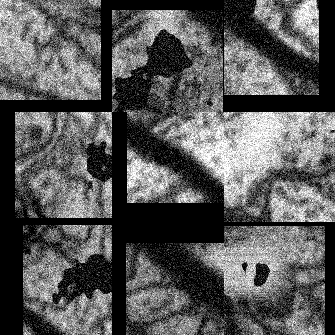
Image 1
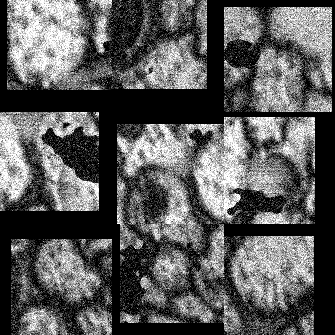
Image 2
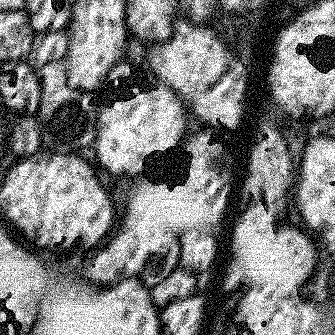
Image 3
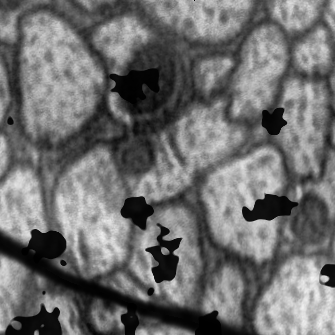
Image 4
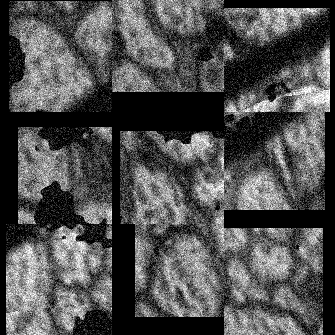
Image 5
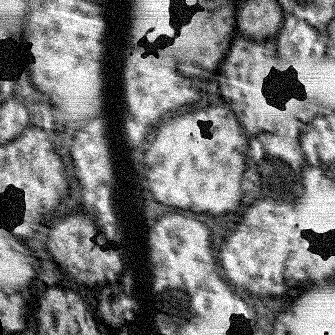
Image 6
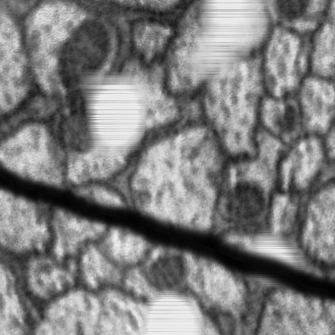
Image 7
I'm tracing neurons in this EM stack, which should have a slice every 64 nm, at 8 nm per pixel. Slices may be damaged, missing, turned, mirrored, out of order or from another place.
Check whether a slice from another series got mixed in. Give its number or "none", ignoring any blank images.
1

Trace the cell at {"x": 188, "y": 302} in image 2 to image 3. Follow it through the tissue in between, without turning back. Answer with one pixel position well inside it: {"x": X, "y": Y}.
{"x": 179, "y": 284}

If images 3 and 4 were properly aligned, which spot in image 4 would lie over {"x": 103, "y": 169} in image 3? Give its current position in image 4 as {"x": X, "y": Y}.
{"x": 268, "y": 263}

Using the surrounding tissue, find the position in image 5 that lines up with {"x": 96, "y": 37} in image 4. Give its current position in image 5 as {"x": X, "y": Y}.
{"x": 77, "y": 35}

